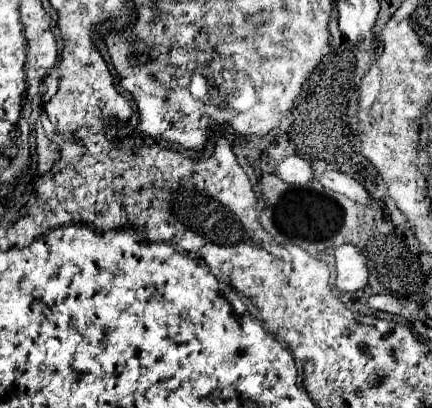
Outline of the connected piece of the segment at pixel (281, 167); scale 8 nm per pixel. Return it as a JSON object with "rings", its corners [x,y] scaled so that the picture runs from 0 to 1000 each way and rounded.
{"rings":[[[669,382],[641,402],[641,431],[669,451],[706,456],[725,436],[725,412],[692,382]]]}

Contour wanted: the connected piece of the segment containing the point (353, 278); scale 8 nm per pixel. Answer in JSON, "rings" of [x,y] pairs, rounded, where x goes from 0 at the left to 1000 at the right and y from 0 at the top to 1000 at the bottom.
{"rings":[[[794,598],[775,613],[775,711],[826,716],[850,696],[850,676],[845,632],[822,603]]]}

